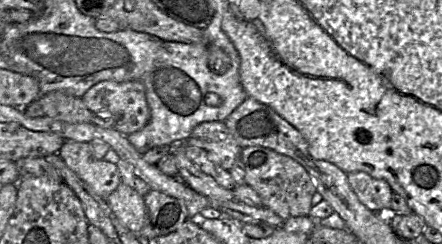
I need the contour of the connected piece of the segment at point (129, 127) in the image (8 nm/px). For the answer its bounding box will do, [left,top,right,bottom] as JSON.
[82,81,150,137]

